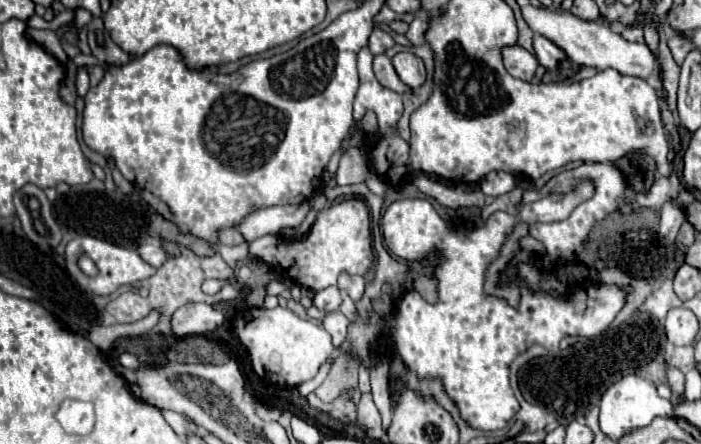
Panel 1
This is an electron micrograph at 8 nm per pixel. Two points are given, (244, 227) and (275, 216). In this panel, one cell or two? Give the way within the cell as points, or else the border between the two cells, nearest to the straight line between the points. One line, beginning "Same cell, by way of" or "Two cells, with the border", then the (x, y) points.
Same cell, by way of (259, 222)

